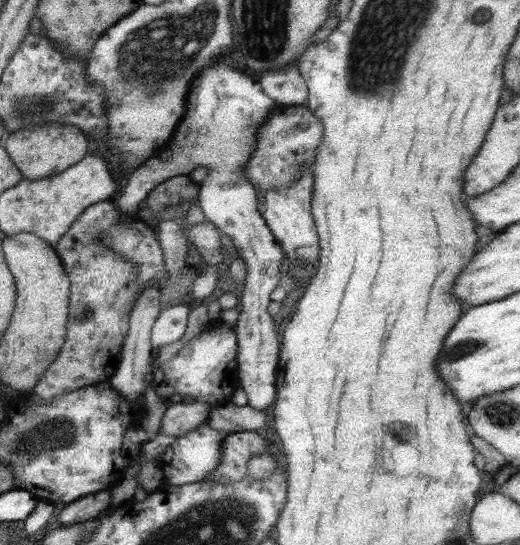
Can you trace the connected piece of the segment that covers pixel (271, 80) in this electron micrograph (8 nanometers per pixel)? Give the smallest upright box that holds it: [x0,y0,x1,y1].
[258,63,308,105]

